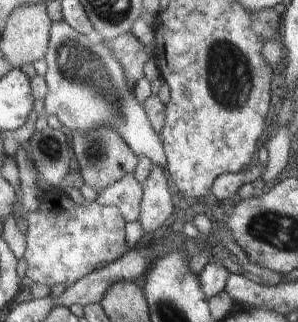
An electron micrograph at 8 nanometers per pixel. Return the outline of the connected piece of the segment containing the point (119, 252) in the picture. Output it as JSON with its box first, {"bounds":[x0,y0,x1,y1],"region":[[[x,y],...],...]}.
{"bounds":[25,191,126,288],"region":[[[62,191],[49,196],[40,208],[28,214],[25,225],[27,238],[27,251],[25,260],[27,262],[26,276],[33,282],[49,287],[61,284],[65,288],[76,284],[78,280],[96,271],[98,264],[113,263],[126,254],[126,222],[122,211],[116,207],[105,207],[98,204],[96,200],[87,201],[86,206],[79,206]]]}

